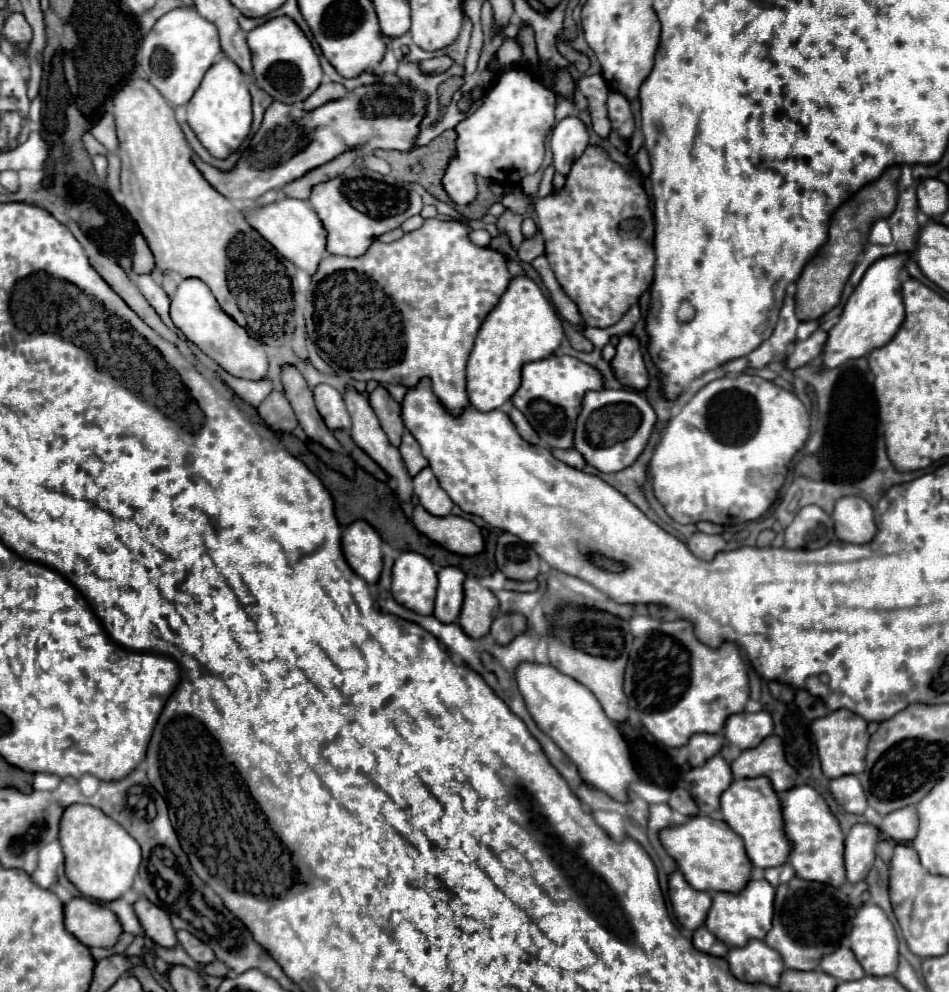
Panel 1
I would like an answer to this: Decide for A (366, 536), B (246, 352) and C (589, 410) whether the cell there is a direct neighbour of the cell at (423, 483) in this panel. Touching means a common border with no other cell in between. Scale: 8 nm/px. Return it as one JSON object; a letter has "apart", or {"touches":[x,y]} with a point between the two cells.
{"A":"apart","B":"apart","C":"apart"}

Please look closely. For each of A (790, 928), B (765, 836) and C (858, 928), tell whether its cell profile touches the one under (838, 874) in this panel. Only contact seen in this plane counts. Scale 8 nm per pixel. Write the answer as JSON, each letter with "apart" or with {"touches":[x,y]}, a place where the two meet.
{"A":{"touches":[817,881]},"B":{"touches":[783,829]},"C":"apart"}

